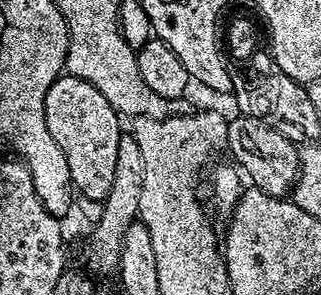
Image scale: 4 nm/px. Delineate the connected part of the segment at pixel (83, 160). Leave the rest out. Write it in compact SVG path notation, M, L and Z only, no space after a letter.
M60 76L48 88L48 96L44 96L44 116L48 124L48 132L56 144L60 144L60 152L68 159L68 172L75 191L78 190L86 198L91 198L95 204L105 202L108 192L112 188L112 176L116 173L116 148L123 131L118 127L119 114L88 84L88 80L80 80L69 76Z

